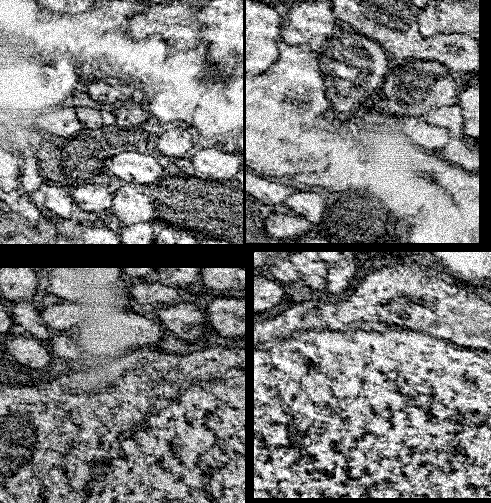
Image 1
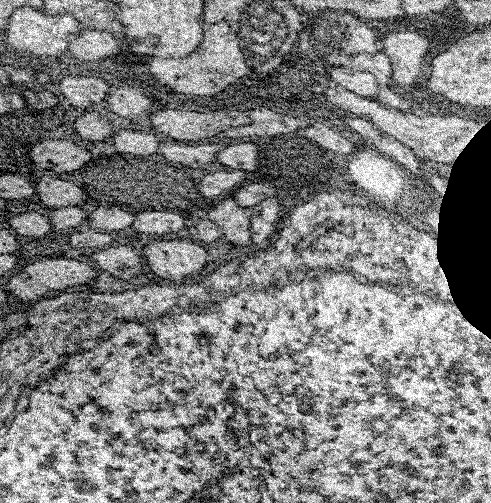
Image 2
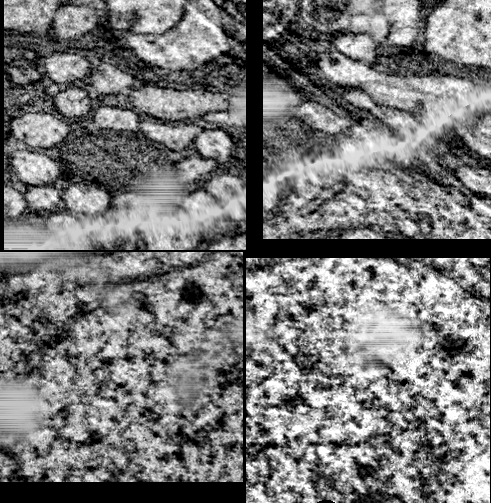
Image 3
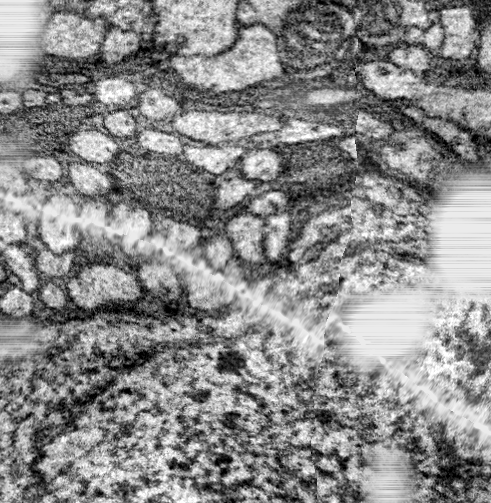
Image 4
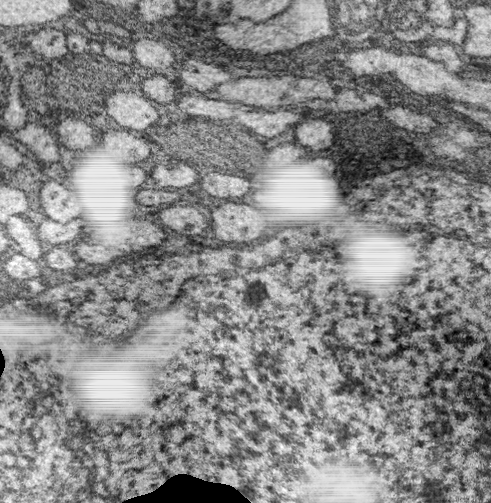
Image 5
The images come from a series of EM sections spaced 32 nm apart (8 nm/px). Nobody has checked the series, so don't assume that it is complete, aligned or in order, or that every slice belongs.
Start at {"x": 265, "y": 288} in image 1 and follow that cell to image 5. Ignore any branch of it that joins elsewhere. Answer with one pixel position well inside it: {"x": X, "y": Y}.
{"x": 232, "y": 222}

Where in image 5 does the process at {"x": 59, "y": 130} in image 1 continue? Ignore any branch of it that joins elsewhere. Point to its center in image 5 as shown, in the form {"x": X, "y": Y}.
{"x": 50, "y": 44}

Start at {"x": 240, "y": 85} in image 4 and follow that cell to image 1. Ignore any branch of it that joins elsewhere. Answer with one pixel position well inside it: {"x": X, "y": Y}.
{"x": 293, "y": 91}

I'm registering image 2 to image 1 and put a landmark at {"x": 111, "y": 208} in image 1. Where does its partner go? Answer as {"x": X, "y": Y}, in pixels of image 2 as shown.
{"x": 33, "y": 195}

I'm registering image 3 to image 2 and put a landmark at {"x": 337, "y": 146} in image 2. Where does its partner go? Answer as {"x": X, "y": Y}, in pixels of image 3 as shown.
{"x": 326, "y": 124}

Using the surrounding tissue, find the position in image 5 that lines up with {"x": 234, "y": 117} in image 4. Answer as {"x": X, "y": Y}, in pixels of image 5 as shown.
{"x": 288, "y": 80}

